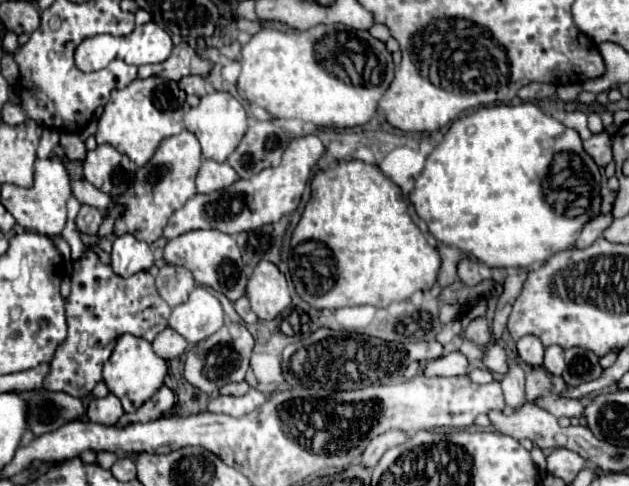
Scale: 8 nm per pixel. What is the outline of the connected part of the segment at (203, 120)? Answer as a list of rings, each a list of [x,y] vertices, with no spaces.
[[[210,92],[202,96],[200,104],[184,116],[184,126],[192,130],[192,134],[196,134],[196,138],[200,140],[204,158],[226,162],[226,158],[240,144],[240,138],[244,136],[248,128],[248,116],[244,106],[236,98],[232,98],[228,92]]]

